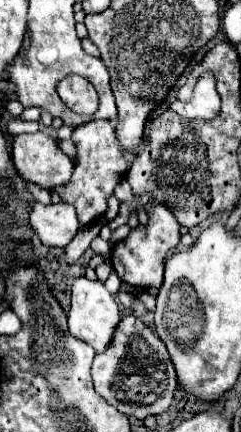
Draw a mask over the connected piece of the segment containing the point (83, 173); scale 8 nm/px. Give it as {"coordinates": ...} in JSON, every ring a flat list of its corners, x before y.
{"coordinates":[[91,120,87,124,79,124,73,134,73,142,77,144,77,164,71,176,71,182,55,188,63,202,73,204,77,210,77,218,81,226,87,226,107,212,107,198,113,194,113,188,121,182,127,172,127,160,117,146,115,128,107,120]]}

